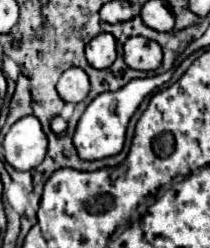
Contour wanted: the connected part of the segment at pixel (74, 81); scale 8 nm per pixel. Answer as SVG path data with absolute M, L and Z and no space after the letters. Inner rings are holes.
M79 67L67 69L61 75L59 83L57 83L57 93L67 103L81 103L89 93L89 77L87 77L87 73L83 69L79 69Z

